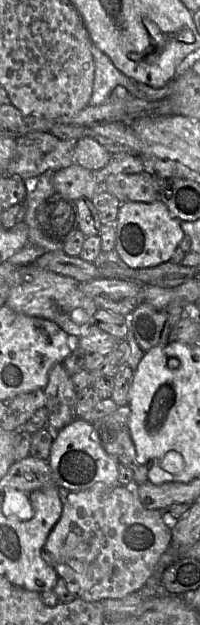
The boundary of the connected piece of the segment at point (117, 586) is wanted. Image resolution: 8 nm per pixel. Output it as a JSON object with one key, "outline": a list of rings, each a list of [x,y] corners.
{"outline":[[[97,483],[86,490],[64,491],[62,514],[45,542],[43,559],[55,569],[59,577],[66,581],[68,589],[78,598],[89,602],[99,602],[105,599],[123,598],[139,591],[147,583],[162,554],[170,547],[171,538],[172,528],[164,520],[162,510],[145,508],[131,486]]]}

